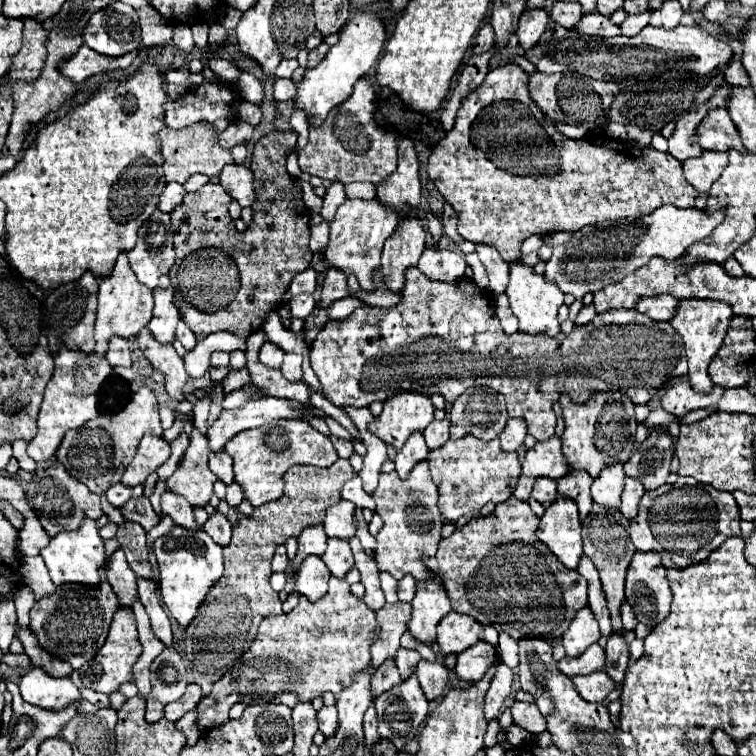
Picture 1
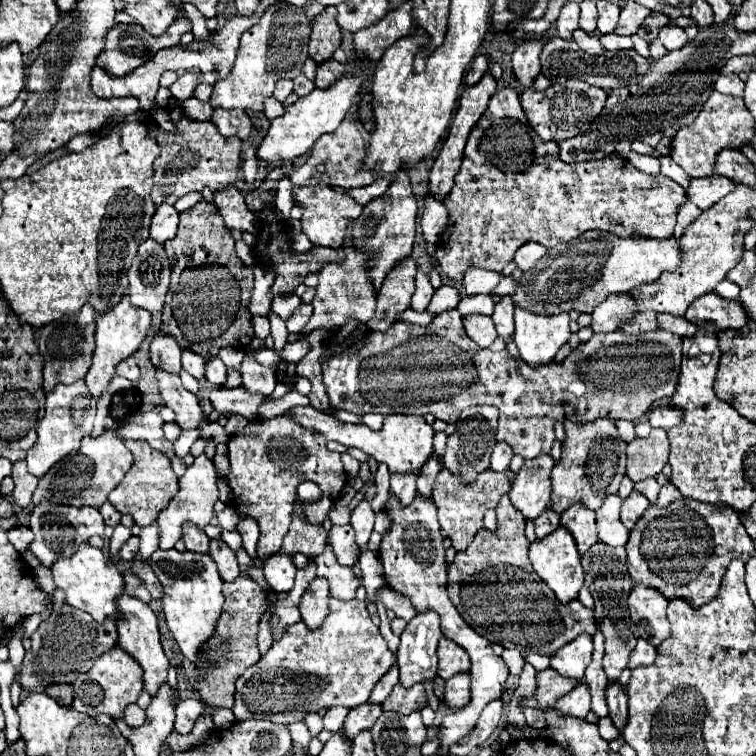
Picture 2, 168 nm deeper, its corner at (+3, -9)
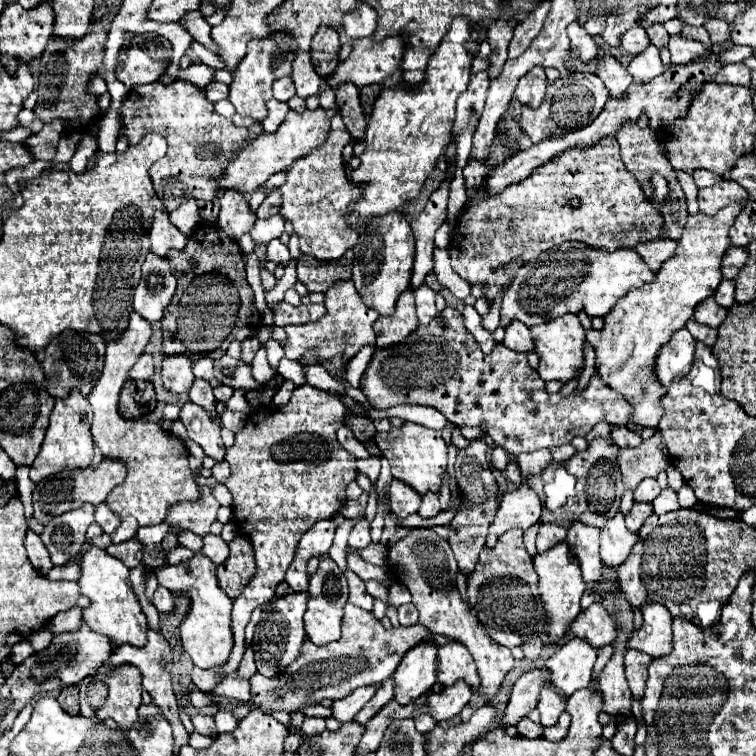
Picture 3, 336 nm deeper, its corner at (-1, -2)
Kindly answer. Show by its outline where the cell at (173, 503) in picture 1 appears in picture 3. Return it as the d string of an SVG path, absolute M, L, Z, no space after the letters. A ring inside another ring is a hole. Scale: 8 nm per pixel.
M206 534L202 540L204 540L204 550L202 550L204 556L208 556L216 566L224 564L224 560L228 558L228 544L214 534Z

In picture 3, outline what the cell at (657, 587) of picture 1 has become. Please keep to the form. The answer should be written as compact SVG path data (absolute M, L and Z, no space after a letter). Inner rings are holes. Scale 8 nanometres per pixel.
M646 604L642 608L644 622L636 634L628 636L628 648L646 652L652 658L672 652L672 616L662 604Z

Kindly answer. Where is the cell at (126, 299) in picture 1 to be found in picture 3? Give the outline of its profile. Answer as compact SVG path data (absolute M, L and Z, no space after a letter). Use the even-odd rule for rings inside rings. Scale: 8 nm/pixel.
M136 312L130 316L128 328L120 340L106 344L106 364L96 382L94 390L88 396L88 402L94 410L92 420L92 440L98 444L104 458L116 458L126 464L126 480L116 486L106 504L120 518L134 516L140 526L154 526L166 520L168 508L176 506L184 500L200 500L200 488L194 482L194 476L188 468L188 450L180 438L164 432L158 424L146 426L140 420L126 420L118 414L118 396L128 380L130 368L136 364L140 354L150 340L150 322L138 316Z

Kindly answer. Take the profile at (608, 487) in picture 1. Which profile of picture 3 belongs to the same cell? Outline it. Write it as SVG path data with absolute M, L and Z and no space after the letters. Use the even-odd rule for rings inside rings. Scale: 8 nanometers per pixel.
M618 512L614 518L608 520L606 528L600 532L600 556L602 556L602 562L608 568L618 568L630 556L636 540L638 540L638 536L632 534L626 528L624 518Z

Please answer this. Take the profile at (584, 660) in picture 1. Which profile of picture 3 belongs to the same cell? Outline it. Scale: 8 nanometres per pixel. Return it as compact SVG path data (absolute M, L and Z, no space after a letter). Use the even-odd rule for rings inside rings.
M532 670L532 672L526 672L524 676L520 676L512 688L512 694L510 694L510 700L508 700L500 726L502 728L514 726L516 722L520 722L520 718L524 718L530 710L534 710L538 704L540 690L544 686L550 686L546 670L544 672Z

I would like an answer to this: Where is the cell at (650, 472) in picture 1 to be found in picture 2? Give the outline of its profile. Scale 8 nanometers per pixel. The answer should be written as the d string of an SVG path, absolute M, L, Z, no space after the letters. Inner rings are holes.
M644 479L644 481L634 483L634 489L640 491L646 499L650 499L650 503L656 503L656 499L658 499L658 491L660 491L660 485L658 485L656 479Z

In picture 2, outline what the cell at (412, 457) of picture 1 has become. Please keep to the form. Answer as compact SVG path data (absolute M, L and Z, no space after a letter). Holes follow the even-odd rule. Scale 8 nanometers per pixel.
M392 473L392 487L390 489L400 499L402 505L412 503L412 499L416 495L416 475Z

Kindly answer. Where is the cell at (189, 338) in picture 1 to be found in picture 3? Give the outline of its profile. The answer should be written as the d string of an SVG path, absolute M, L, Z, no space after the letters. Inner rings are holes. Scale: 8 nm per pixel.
M208 356L196 360L192 364L192 370L194 370L194 376L196 378L202 378L202 380L212 380L214 378L212 376L212 358L208 358Z

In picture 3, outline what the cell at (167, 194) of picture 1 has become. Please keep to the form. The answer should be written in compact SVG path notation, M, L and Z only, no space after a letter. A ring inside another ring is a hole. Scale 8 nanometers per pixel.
M156 212L154 214L154 222L150 228L150 250L164 258L168 254L168 250L176 248L182 250L188 242L188 236L184 236L170 220L168 220L168 212Z

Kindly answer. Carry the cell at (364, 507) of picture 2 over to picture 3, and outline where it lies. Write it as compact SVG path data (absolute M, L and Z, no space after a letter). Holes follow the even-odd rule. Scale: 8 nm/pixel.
M360 518L358 524L352 528L350 538L348 538L348 548L360 550L370 544L370 524L366 518Z

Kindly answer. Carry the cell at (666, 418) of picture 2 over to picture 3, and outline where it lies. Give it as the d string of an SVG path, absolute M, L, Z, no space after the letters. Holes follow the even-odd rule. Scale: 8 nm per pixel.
M728 204L716 216L706 216L702 212L688 216L682 240L678 242L674 256L664 262L656 280L620 298L614 310L604 318L606 324L602 332L586 332L586 338L596 352L598 376L612 390L620 392L634 408L630 424L642 428L658 426L662 418L660 398L667 394L667 390L661 386L654 372L656 356L670 336L676 330L682 330L688 320L692 320L694 308L712 296L722 282L720 262L730 246L728 232L740 210L742 204Z

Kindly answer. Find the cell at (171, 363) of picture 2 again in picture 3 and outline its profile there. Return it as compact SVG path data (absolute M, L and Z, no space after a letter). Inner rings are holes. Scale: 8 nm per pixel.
M164 356L162 360L162 386L172 394L188 394L194 384L192 362L188 356Z

